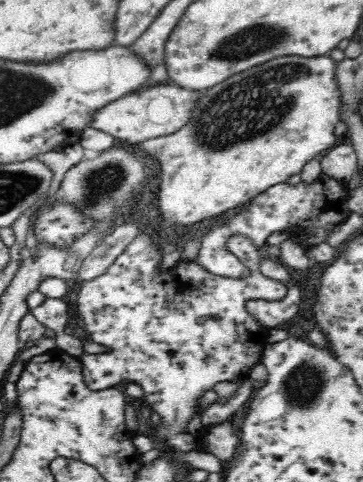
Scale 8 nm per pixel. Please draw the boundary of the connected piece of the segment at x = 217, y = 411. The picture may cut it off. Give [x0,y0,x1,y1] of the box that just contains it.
[201,378,256,427]

